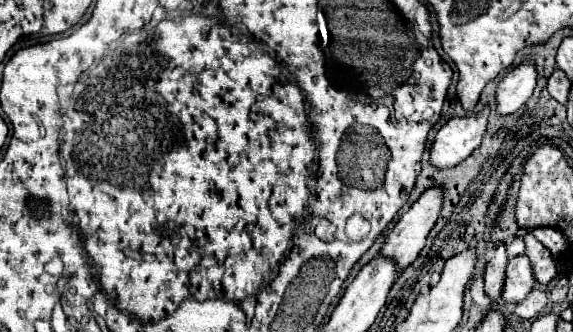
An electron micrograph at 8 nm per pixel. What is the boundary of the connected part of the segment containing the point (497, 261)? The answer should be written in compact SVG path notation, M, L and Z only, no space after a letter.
M498 243L496 245L496 253L492 255L492 259L486 265L486 295L492 299L500 299L500 283L504 283L504 269L506 269L508 257L506 257L506 245Z

